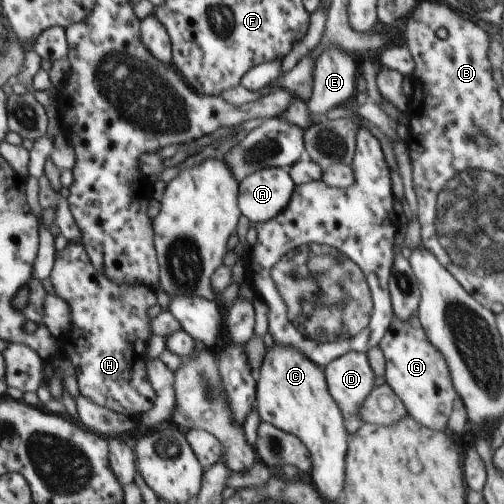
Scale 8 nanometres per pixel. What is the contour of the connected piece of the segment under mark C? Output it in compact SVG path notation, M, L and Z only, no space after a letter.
M276 343L265 353L255 389L256 410L261 420L298 436L313 460L309 473L312 484L322 498L334 502L344 488L344 462L350 436L342 411L330 394L325 370L298 349Z

